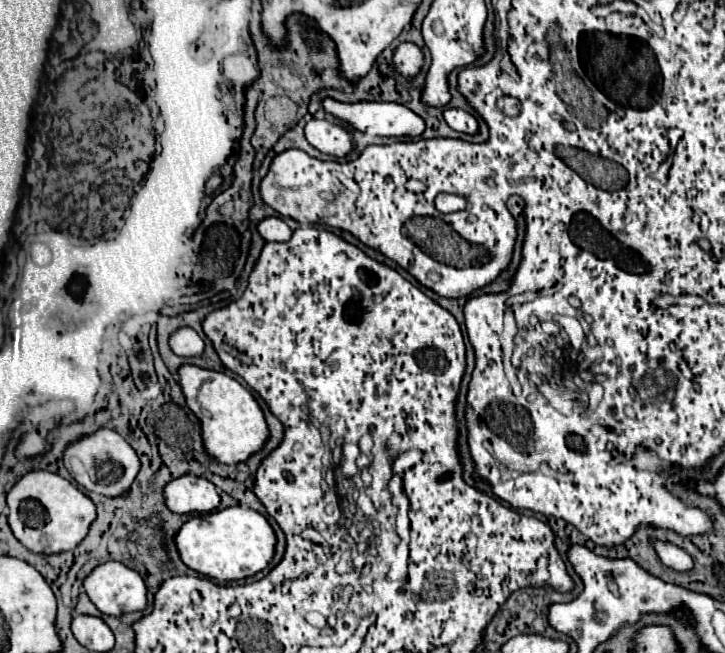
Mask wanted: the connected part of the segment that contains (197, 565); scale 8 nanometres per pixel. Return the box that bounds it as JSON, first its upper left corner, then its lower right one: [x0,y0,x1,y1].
[175,507,277,583]

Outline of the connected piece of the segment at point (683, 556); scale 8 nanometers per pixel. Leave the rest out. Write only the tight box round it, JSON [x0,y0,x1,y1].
[653,541,693,571]

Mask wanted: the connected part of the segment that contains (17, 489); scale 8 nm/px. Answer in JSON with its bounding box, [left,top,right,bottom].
[7,471,97,555]

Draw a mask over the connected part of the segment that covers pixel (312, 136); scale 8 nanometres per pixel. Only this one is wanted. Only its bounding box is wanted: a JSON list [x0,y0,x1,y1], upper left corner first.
[305,119,355,157]

